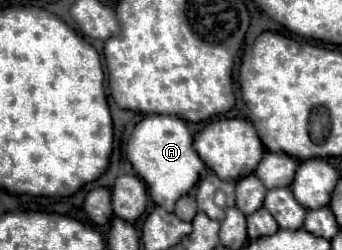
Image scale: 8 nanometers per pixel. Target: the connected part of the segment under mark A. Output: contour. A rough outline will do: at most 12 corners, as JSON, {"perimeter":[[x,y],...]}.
{"perimeter":[[147,115],[127,159],[169,211],[205,167],[187,123]]}

